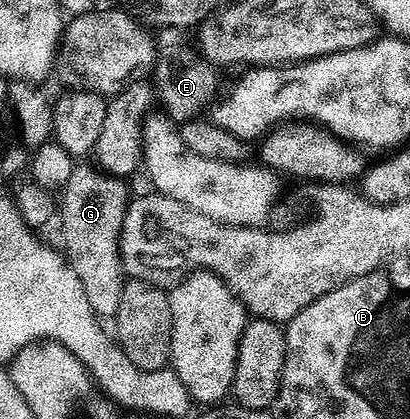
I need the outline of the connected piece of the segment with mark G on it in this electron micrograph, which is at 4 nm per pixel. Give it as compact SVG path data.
M83 163L73 171L73 179L61 193L62 252L89 299L89 307L100 319L118 318L125 296L120 241L129 200L127 201L127 189L123 185L126 184L108 179L98 168L90 169L87 163Z

